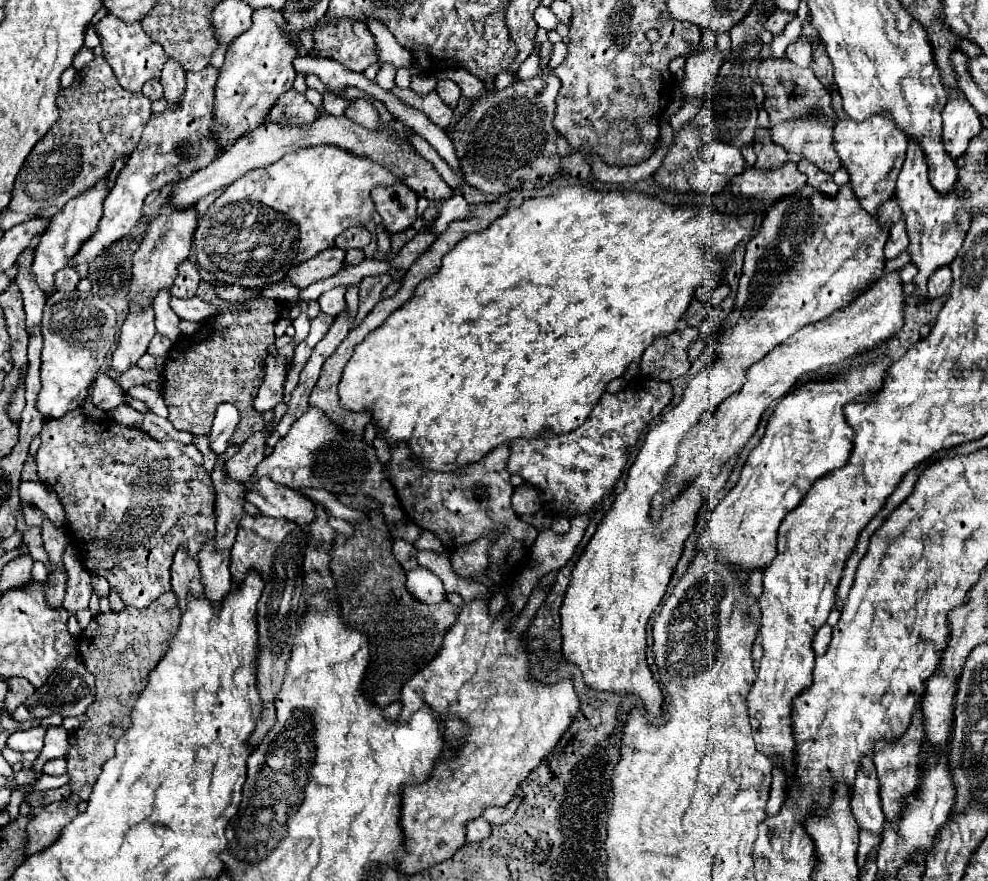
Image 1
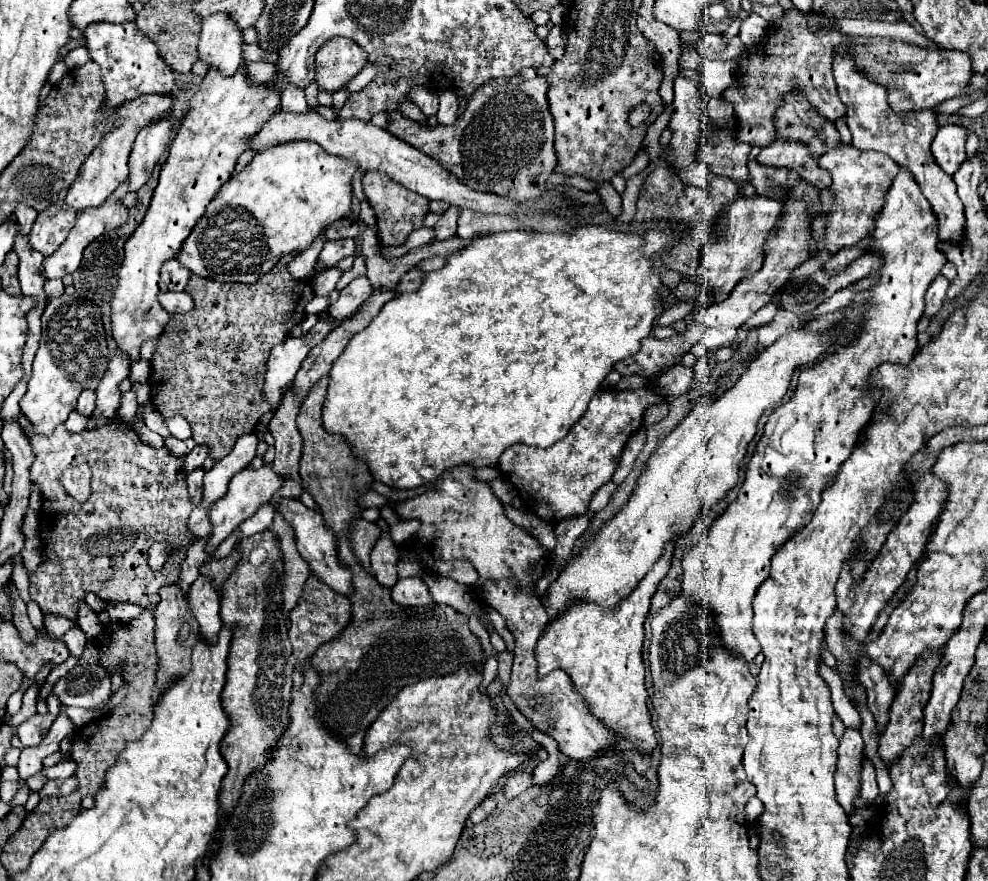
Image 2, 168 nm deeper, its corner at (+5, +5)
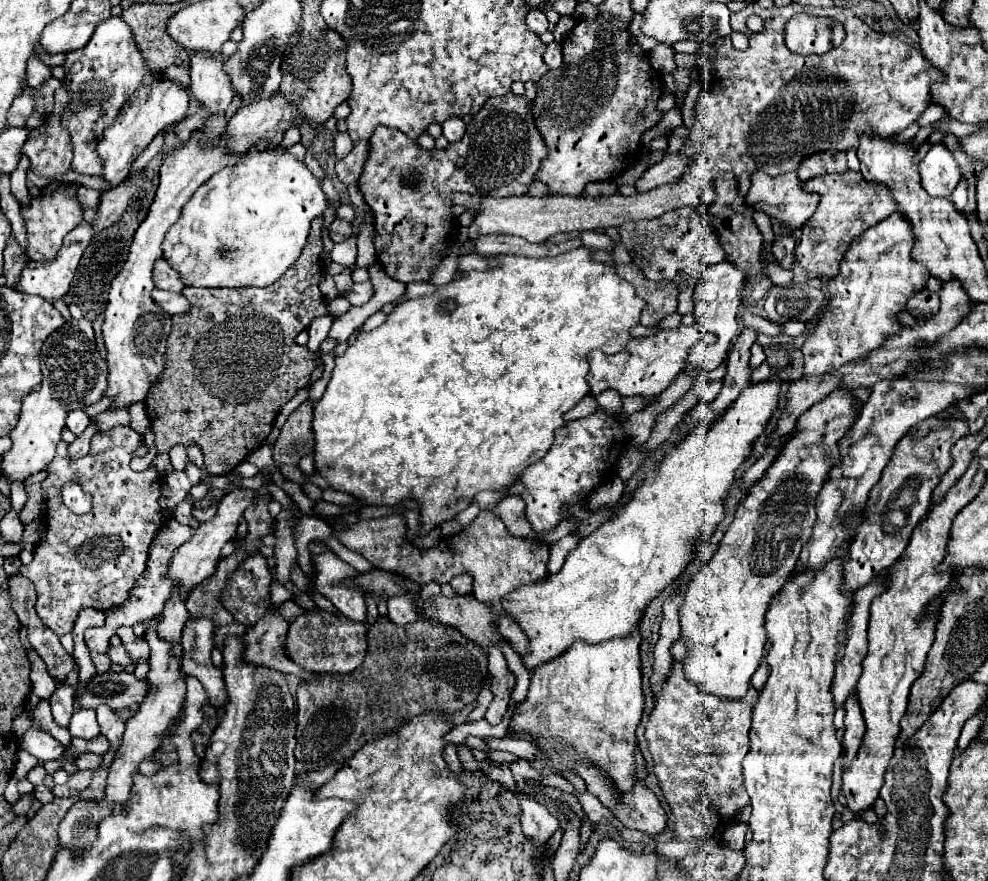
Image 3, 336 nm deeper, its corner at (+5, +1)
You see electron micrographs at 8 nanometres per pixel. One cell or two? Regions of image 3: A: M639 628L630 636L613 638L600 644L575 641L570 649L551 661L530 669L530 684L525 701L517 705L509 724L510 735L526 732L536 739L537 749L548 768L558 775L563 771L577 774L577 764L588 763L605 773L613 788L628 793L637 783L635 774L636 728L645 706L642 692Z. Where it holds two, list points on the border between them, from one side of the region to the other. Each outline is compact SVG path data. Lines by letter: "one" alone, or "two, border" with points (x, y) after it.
A: one

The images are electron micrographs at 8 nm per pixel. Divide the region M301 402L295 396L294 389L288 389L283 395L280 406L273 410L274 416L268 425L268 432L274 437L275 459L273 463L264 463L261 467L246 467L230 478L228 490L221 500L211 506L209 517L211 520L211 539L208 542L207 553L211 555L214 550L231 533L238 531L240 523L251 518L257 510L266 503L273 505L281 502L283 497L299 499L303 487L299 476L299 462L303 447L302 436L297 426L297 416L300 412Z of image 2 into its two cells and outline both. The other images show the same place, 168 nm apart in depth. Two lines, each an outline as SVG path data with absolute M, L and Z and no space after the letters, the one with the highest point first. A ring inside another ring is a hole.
M288 389L283 395L280 406L273 410L274 416L268 425L268 432L274 437L275 459L273 460L273 469L276 473L283 476L282 488L277 491L269 503L273 505L281 502L283 497L299 499L303 493L303 487L299 476L299 462L301 458L301 451L303 447L302 436L299 433L297 426L297 416L300 412L301 402L298 396L295 396L294 389Z
M264 463L258 468L246 467L234 474L230 478L226 495L221 497L221 500L216 501L210 508L209 517L212 530L207 553L211 555L222 541L231 533L238 531L240 523L251 518L261 506L269 503L274 494L282 488L283 480L283 476L274 471L273 463Z

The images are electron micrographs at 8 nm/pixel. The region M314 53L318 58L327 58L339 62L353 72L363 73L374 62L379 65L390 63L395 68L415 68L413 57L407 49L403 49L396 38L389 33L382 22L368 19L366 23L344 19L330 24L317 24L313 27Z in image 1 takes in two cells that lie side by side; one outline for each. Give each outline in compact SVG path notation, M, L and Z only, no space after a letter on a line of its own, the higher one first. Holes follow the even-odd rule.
M344 19L330 24L317 24L313 27L314 53L318 58L327 58L339 62L353 72L363 73L374 62L378 63L377 50L373 34L367 23Z
M374 19L366 21L369 31L373 34L377 50L378 64L390 63L395 68L415 68L413 57L407 49L403 49L396 41L396 38L389 33L382 22Z

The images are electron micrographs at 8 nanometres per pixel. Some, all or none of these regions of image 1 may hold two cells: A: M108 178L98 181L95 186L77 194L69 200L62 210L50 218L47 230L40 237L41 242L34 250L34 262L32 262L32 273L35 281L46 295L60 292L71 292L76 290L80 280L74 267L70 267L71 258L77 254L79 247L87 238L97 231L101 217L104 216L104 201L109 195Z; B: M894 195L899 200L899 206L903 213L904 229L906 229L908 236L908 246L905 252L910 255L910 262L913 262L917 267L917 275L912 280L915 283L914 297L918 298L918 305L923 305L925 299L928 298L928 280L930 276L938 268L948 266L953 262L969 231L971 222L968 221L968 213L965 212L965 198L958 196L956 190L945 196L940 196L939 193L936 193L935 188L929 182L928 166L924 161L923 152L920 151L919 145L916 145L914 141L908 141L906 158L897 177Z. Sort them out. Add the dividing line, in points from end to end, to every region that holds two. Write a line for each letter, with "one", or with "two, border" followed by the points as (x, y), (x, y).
A: two, border (69, 265), (62, 267), (54, 275), (53, 285), (55, 290)
B: one

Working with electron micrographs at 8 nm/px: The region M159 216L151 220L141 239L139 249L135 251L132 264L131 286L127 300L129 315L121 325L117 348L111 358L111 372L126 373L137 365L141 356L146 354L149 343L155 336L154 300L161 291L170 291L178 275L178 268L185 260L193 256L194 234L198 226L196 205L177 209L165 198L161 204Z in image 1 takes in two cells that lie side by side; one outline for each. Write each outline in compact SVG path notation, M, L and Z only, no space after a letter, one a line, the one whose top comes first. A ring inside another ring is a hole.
M165 198L161 204L159 216L151 220L141 239L139 249L135 251L132 264L132 276L128 303L136 301L142 309L154 307L154 300L161 291L170 291L178 275L178 268L185 260L193 256L194 234L198 226L196 205L177 209Z
M132 301L129 303L129 308L129 315L127 319L125 319L125 323L121 325L121 334L118 339L117 348L115 352L113 352L113 358L111 358L110 370L111 372L118 373L118 375L126 373L132 366L137 365L139 358L146 354L149 343L156 333L154 309L152 307L145 307L145 309L142 309L140 303Z

